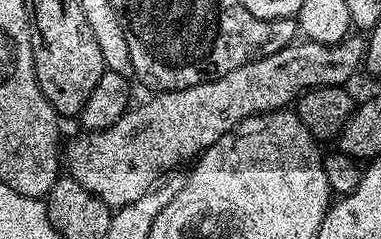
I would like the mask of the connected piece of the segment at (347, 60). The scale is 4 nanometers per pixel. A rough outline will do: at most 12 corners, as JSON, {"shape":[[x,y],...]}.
{"shape":[[365,37],[294,42],[67,141],[113,210],[250,117],[347,85]]}

